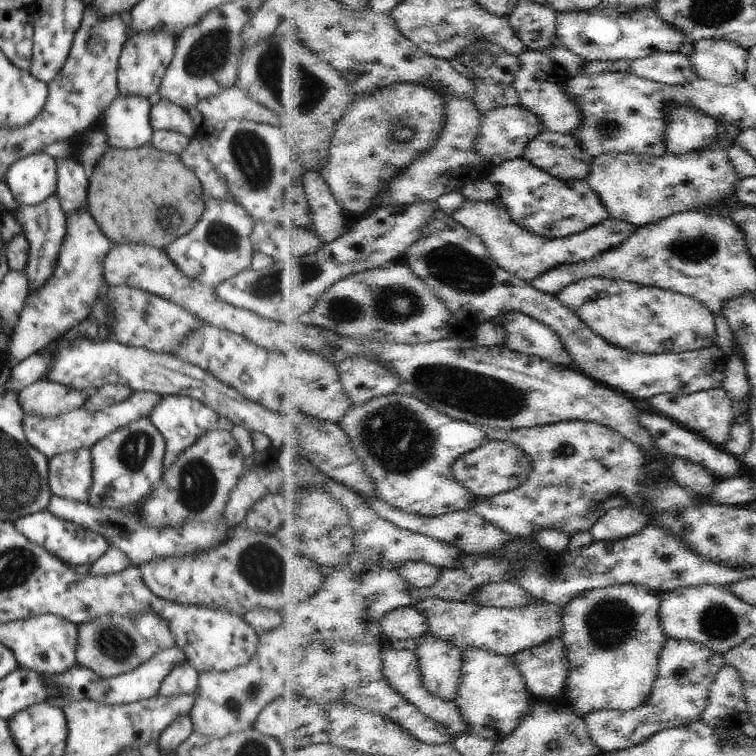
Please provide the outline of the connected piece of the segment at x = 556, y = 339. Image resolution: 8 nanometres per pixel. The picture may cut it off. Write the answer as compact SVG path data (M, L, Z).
M512 312L497 322L505 326L505 346L512 351L554 360L556 364L572 364L572 354L558 332L531 315Z

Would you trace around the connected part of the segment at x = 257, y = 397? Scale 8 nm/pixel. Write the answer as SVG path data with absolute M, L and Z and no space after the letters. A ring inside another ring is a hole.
M203 324L197 332L190 334L172 355L212 374L212 377L215 377L225 386L236 390L236 393L243 398L282 415L303 413L324 421L341 424L354 405L340 377L338 362L328 359L315 351L278 353L277 351L261 348L248 341L247 338L243 338L235 333L217 328L216 326L212 327L211 325Z

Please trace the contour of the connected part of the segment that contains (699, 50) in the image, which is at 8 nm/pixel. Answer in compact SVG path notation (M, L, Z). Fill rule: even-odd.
M705 39L694 44L695 52L691 55L696 71L701 78L709 79L719 84L730 85L738 83L747 74L748 51L742 46L729 42L727 39Z

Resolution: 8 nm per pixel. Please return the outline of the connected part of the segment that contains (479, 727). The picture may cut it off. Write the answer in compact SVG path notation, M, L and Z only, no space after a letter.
M477 647L467 649L463 656L463 683L456 701L471 725L471 734L503 742L523 725L537 698L515 657Z

